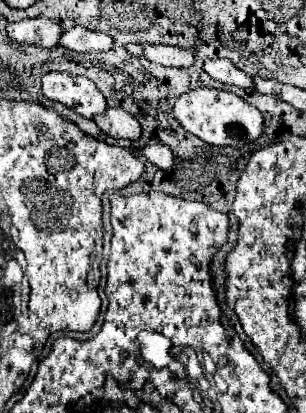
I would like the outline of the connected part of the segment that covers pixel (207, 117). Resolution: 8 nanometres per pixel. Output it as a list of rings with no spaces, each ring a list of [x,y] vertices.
[[[196,88],[192,92],[182,94],[180,100],[176,100],[172,114],[184,126],[184,130],[188,130],[190,134],[198,136],[200,140],[212,146],[240,148],[244,144],[254,142],[262,134],[264,126],[264,118],[254,106],[246,104],[234,92],[212,90],[212,88]]]

